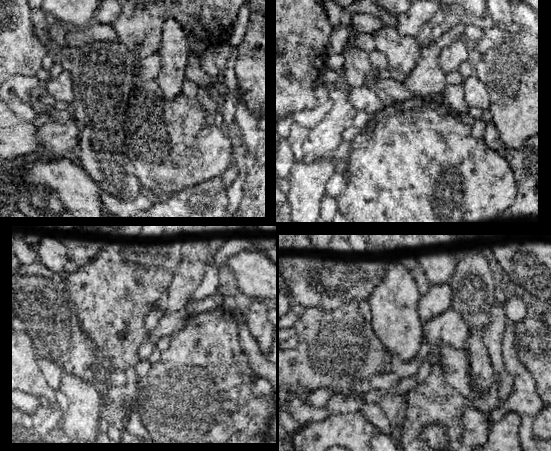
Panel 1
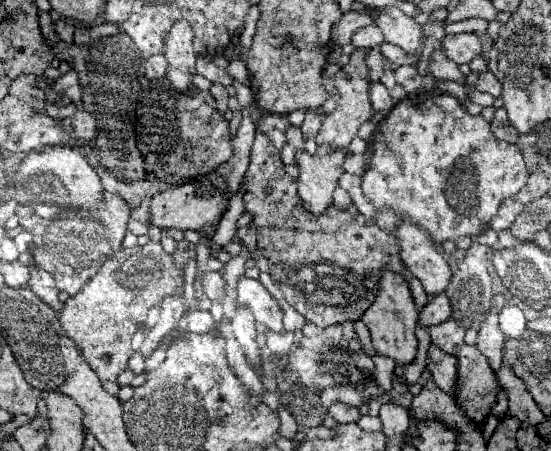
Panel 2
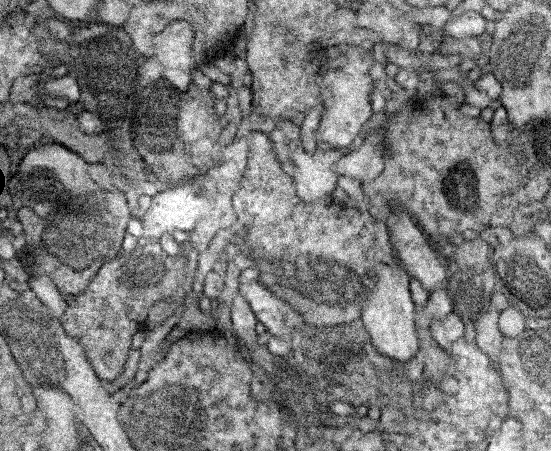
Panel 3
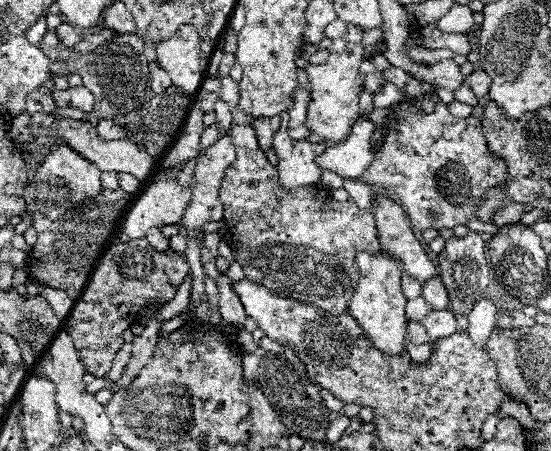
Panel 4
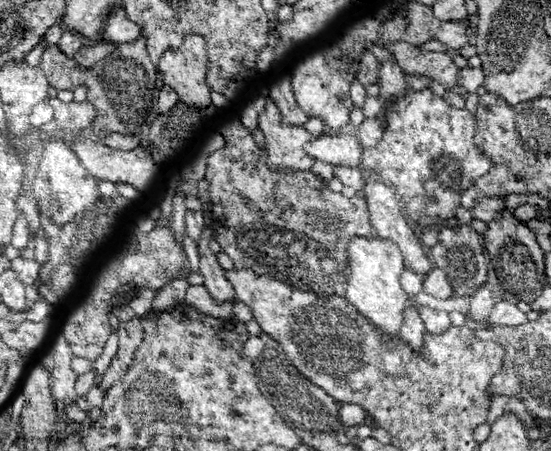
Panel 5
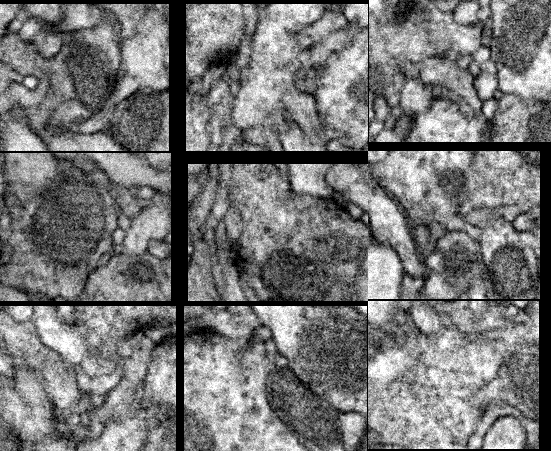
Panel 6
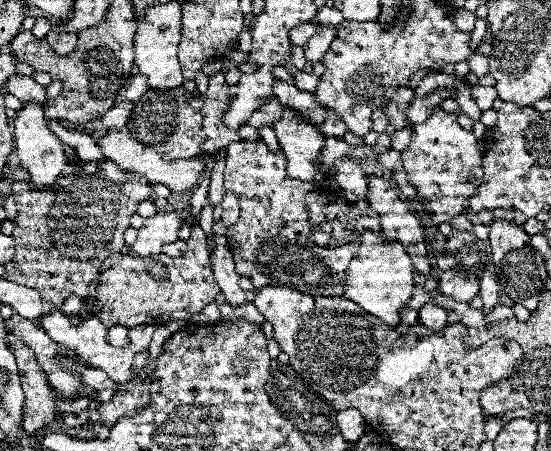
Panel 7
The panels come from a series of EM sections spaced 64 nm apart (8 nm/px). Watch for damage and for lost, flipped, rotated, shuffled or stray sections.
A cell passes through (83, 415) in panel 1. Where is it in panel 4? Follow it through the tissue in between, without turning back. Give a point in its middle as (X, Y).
(42, 430)

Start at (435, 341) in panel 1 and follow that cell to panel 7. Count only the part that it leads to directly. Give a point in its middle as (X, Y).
(436, 318)

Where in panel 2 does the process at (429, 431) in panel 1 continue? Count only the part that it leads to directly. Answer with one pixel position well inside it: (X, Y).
(440, 446)

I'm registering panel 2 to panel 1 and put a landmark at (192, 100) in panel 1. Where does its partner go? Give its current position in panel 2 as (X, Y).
(203, 93)

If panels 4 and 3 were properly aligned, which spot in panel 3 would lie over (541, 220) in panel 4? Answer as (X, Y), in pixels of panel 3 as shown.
(546, 222)

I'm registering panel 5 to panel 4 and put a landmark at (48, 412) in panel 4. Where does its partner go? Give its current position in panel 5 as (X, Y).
(51, 409)

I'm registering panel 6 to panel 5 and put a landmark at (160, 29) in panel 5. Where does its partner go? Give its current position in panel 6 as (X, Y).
(128, 17)

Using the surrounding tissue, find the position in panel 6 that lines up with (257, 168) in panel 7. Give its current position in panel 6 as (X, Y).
(261, 181)

